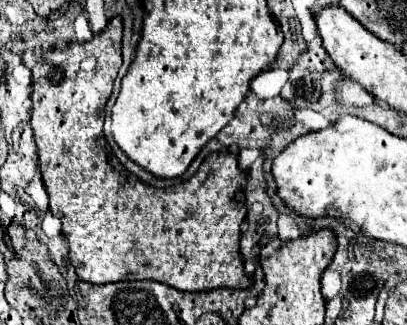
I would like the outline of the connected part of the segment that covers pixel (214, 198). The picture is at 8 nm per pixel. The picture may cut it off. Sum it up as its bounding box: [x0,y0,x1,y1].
[24,17,254,291]

